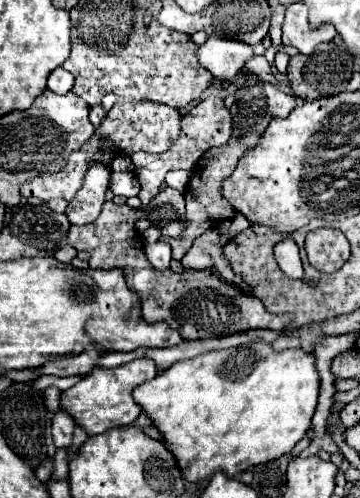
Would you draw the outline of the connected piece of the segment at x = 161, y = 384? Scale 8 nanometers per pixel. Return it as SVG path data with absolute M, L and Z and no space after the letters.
M250 341L240 347L208 351L194 359L178 361L164 373L158 373L152 381L138 385L134 389L134 399L164 435L164 443L176 455L184 477L188 481L200 481L216 471L234 477L252 465L262 465L290 453L310 429L318 405L318 391L320 375L312 351L274 351L268 343Z

